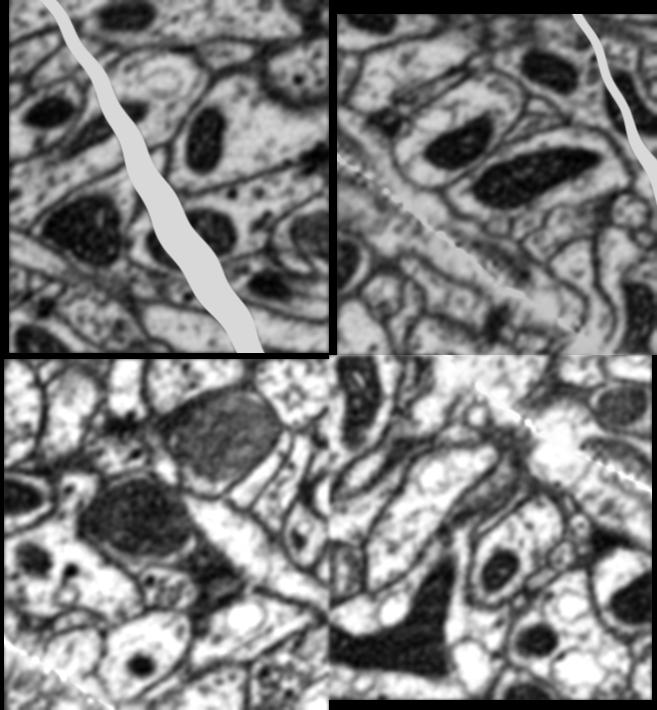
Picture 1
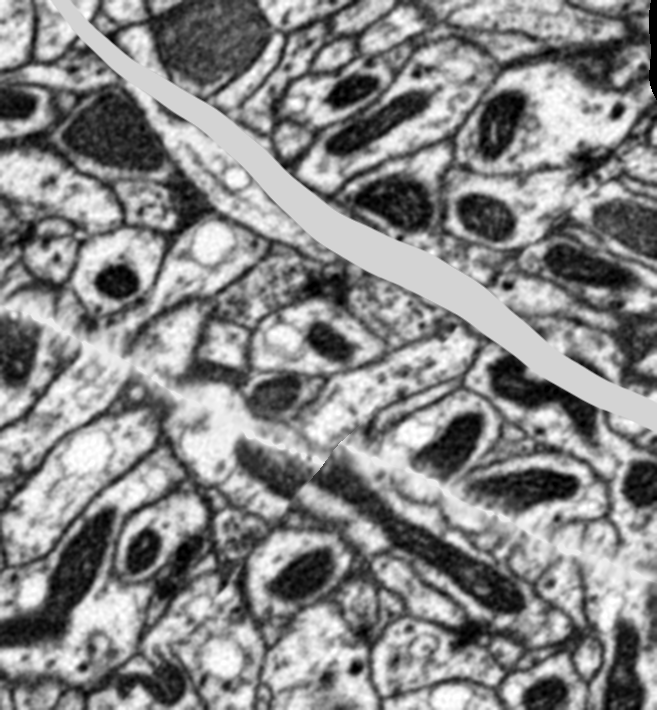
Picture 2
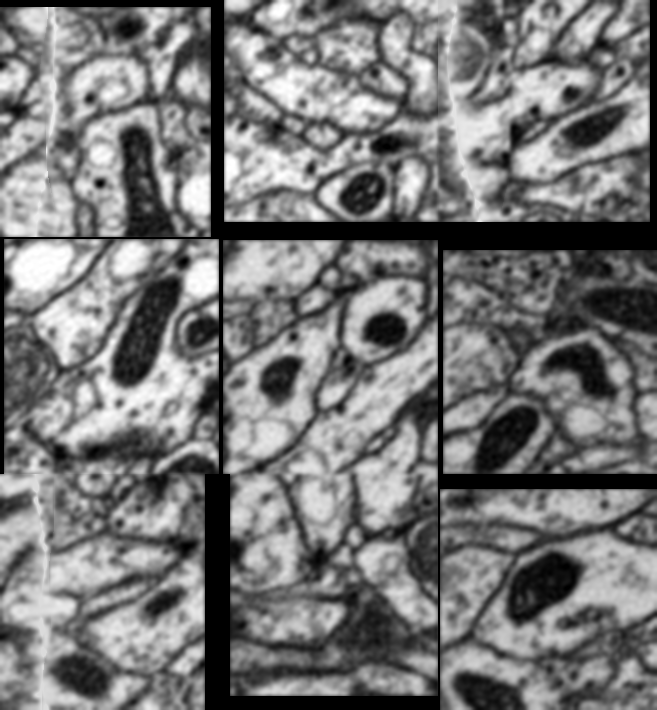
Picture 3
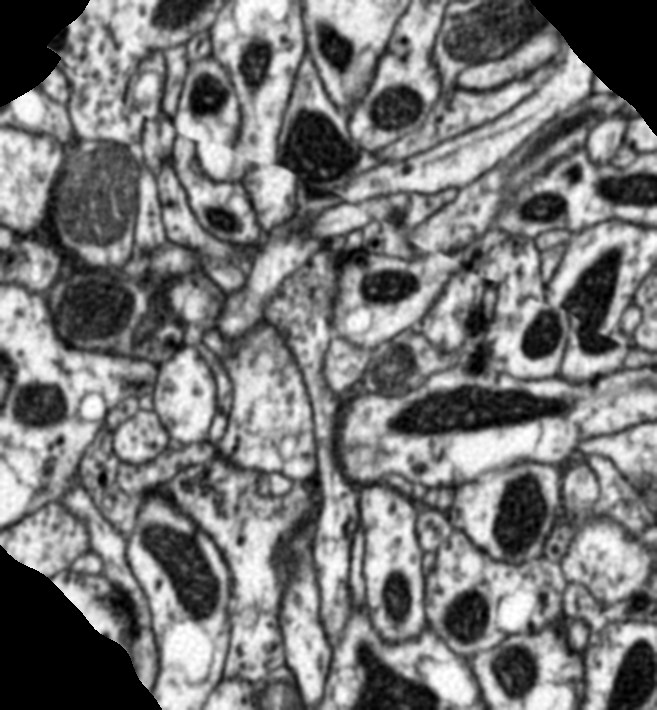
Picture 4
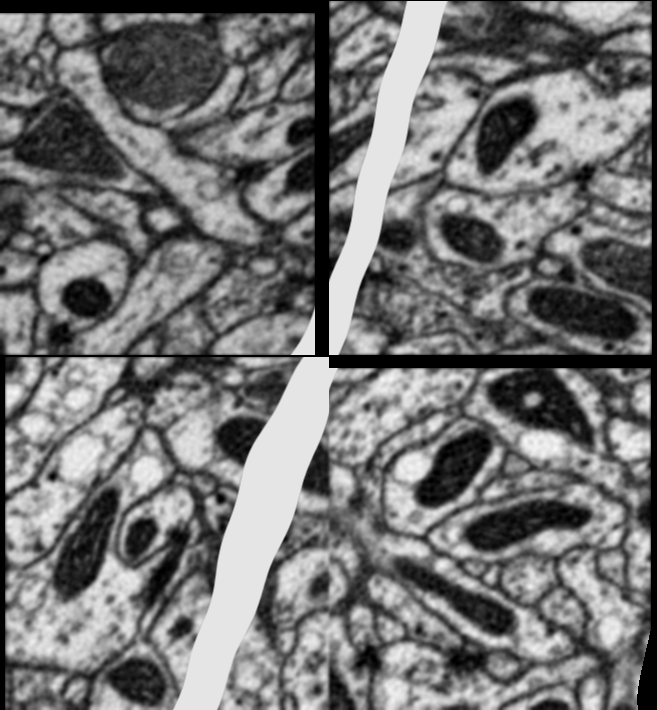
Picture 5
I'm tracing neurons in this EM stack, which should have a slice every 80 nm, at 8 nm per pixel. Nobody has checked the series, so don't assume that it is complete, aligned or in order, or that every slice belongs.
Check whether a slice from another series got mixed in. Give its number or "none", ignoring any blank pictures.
none

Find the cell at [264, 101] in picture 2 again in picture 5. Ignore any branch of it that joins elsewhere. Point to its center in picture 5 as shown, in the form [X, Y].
[266, 72]

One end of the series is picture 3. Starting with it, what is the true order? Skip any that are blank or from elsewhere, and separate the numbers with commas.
3, 5, 2, 1, 4

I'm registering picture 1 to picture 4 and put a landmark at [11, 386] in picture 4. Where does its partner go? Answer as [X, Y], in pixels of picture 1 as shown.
[22, 523]

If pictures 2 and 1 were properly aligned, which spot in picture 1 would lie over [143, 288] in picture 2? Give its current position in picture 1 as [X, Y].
[171, 671]

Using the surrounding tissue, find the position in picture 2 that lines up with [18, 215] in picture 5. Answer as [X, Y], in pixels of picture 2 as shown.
[61, 199]

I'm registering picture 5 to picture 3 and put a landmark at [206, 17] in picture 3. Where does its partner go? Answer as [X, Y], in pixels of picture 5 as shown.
[396, 515]

